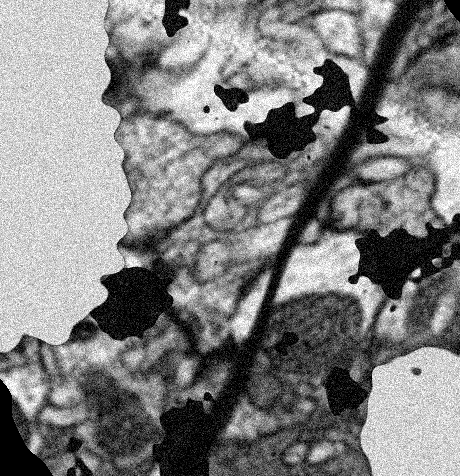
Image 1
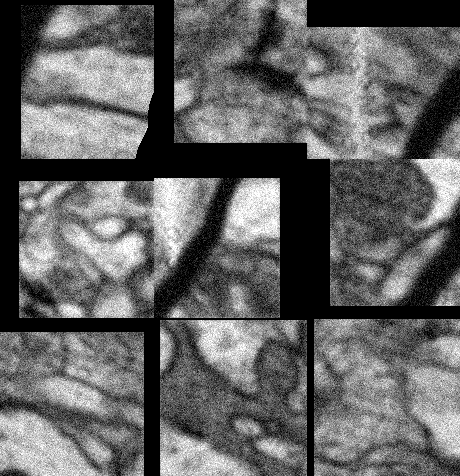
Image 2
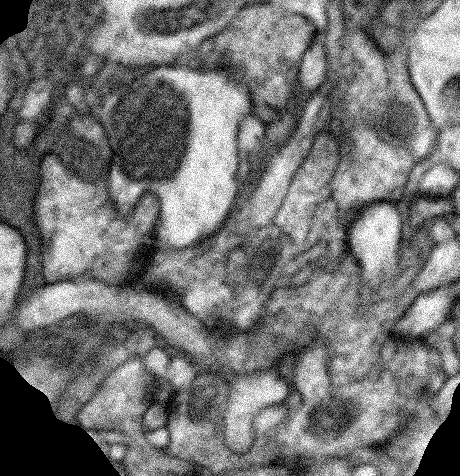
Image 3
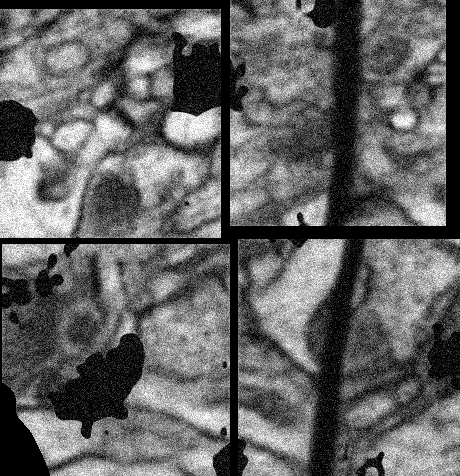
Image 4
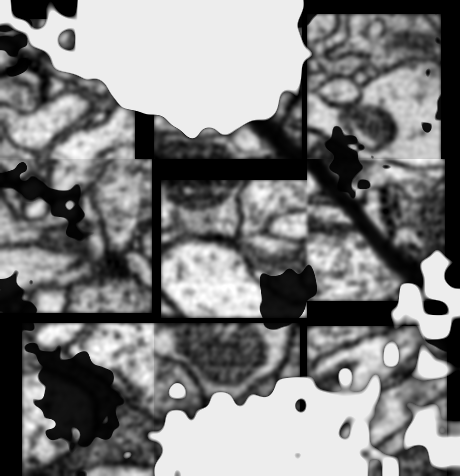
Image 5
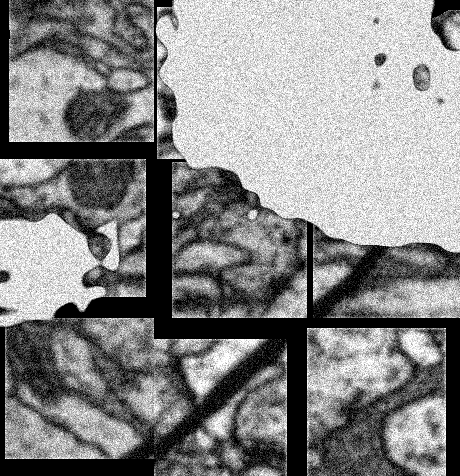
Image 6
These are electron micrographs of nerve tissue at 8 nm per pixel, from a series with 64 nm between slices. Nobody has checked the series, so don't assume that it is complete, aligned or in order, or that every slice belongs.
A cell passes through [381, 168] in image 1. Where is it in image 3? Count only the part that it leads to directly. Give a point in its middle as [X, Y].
[313, 68]

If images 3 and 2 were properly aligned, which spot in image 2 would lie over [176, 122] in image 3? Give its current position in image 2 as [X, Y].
[401, 173]

